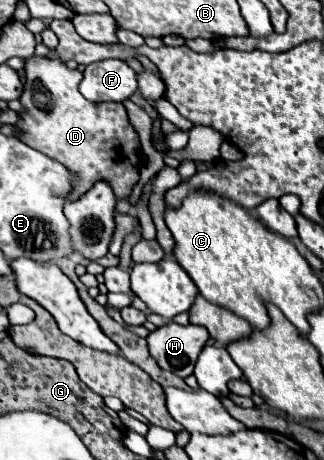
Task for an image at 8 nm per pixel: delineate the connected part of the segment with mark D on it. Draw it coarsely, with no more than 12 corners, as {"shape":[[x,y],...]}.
{"shape":[[26,58],[20,140],[72,168],[80,198],[138,182],[122,102],[90,102],[80,70]]}

